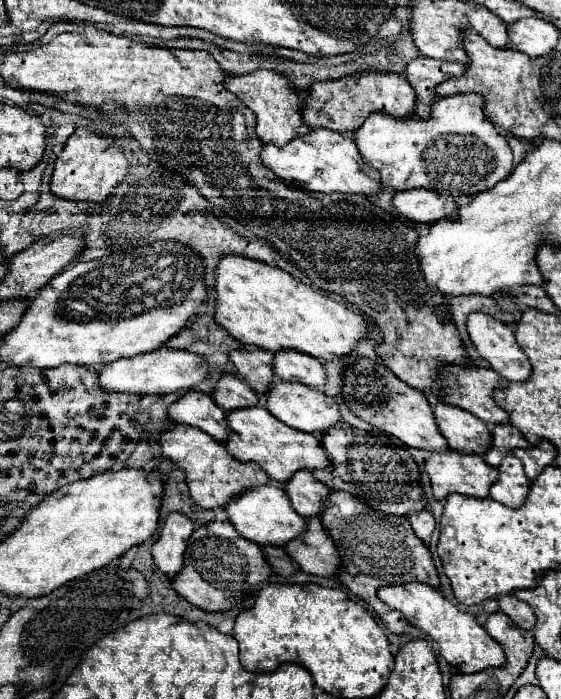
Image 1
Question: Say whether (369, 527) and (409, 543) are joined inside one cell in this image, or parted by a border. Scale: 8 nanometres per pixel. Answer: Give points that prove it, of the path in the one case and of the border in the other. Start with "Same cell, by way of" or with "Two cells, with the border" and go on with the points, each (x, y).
Same cell, by way of (410, 534)

